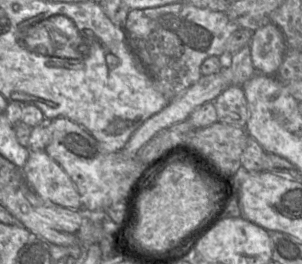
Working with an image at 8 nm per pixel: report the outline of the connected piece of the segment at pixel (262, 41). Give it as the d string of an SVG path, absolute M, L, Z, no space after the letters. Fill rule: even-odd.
M266 23L253 31L249 48L256 73L275 75L285 52L281 30L273 23Z

